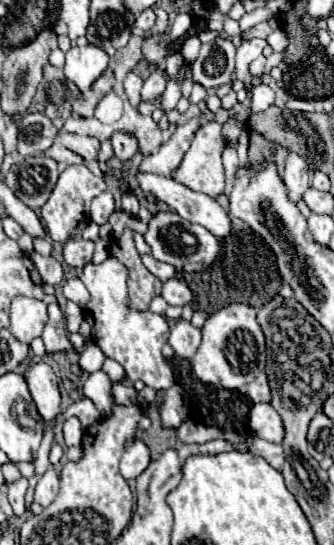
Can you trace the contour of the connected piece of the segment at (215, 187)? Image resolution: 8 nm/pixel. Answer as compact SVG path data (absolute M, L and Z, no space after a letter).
M205 122L191 142L189 152L185 154L181 166L173 174L173 180L185 184L191 190L205 192L209 196L223 194L225 188L225 170L221 164L223 138L221 124Z

